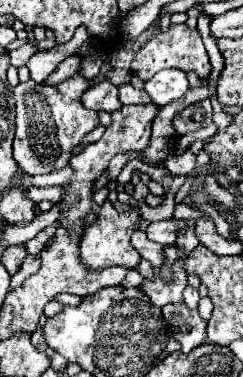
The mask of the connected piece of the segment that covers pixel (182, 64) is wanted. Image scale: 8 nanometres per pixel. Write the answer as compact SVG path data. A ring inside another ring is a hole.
M171 25L167 33L157 31L145 47L141 47L136 58L131 65L131 71L139 75L139 79L147 81L151 79L157 71L161 69L181 69L185 73L195 71L199 79L207 79L207 75L211 73L211 63L209 63L209 55L205 51L205 45L201 41L201 35L197 29L189 29L187 25Z

